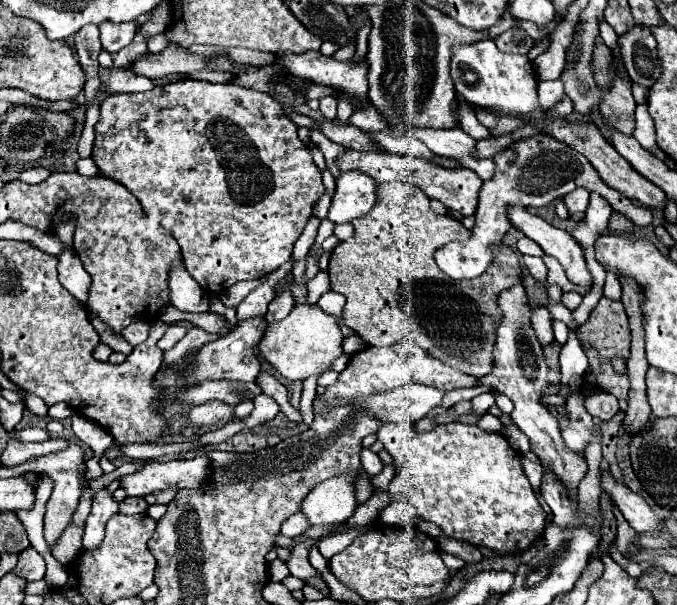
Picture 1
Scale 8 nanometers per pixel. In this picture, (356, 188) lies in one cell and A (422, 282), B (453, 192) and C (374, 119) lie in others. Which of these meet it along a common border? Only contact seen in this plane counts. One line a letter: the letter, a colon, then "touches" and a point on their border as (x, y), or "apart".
A: touches (371, 207)
B: touches (362, 173)
C: apart

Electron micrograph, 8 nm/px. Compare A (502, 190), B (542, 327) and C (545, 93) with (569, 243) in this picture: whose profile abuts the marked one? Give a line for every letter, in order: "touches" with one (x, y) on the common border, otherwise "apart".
A: touches (508, 212)
B: apart
C: apart

